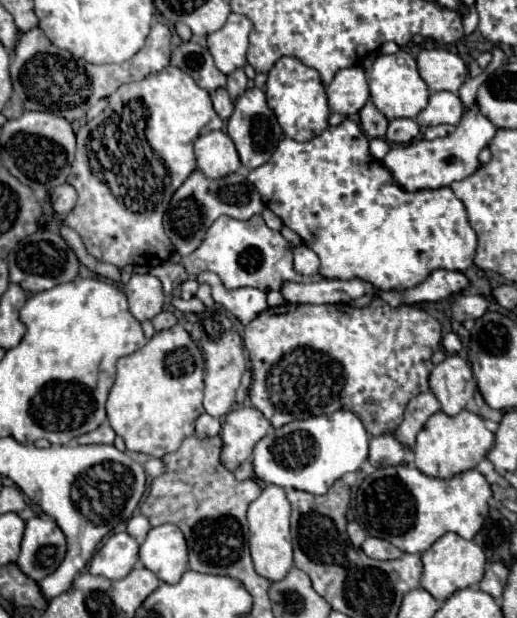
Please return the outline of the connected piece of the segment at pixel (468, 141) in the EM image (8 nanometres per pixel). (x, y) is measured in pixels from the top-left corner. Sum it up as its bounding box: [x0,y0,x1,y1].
[381,102,497,192]

